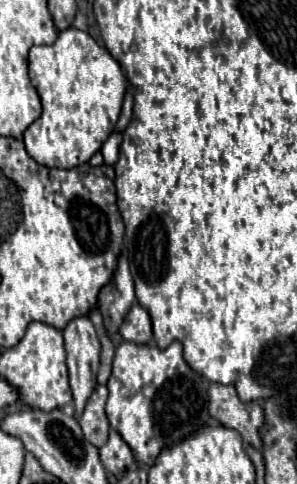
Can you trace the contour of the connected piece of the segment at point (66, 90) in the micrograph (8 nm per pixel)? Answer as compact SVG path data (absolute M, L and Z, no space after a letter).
M68 27L52 45L30 49L30 79L42 99L42 115L24 133L26 151L36 163L72 169L88 163L114 131L128 79L120 63L88 33Z

